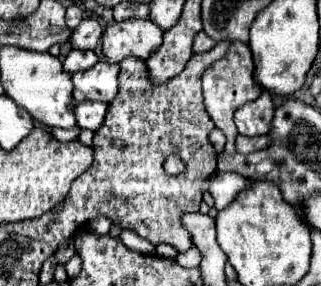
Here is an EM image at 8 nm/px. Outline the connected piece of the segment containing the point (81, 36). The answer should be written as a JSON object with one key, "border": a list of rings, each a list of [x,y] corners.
{"border":[[[85,18],[69,36],[73,50],[95,50],[101,38],[101,24],[97,20]]]}

